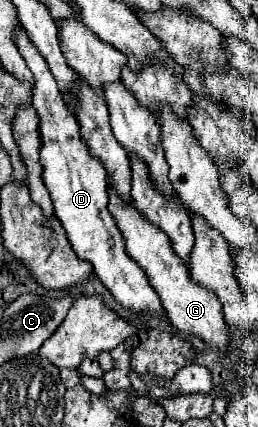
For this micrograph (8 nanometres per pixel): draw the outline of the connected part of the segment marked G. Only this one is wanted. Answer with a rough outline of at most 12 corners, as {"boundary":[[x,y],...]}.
{"boundary":[[108,180],[108,210],[170,324],[226,352],[224,314]]}

